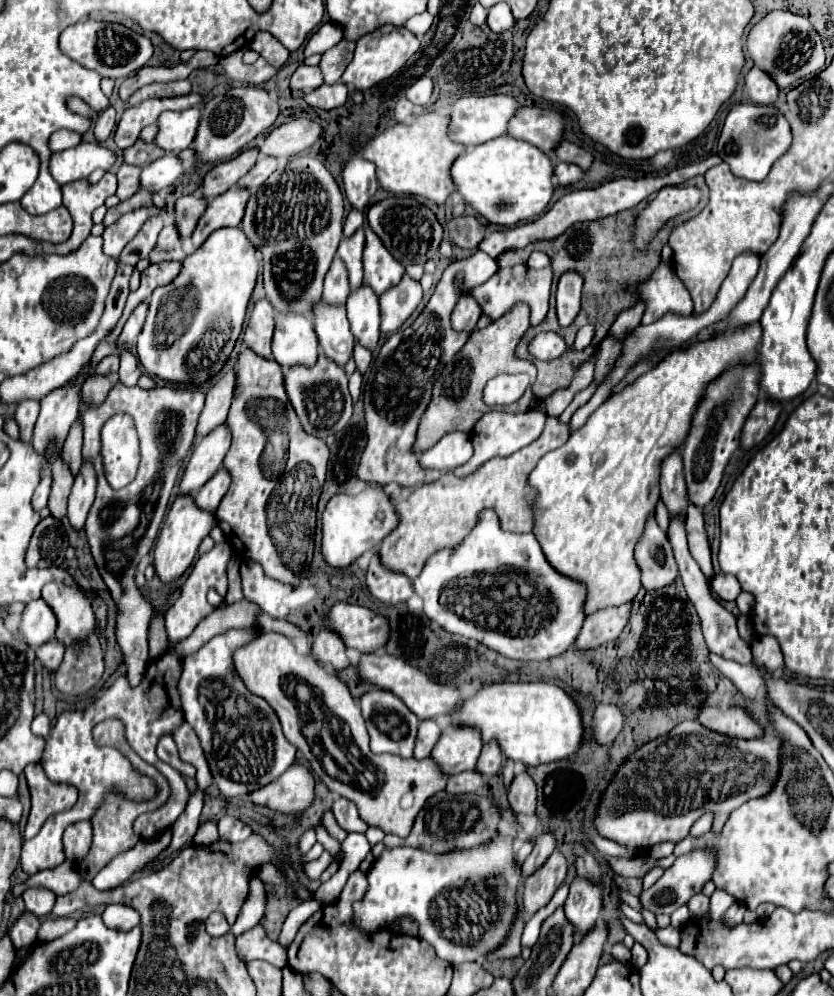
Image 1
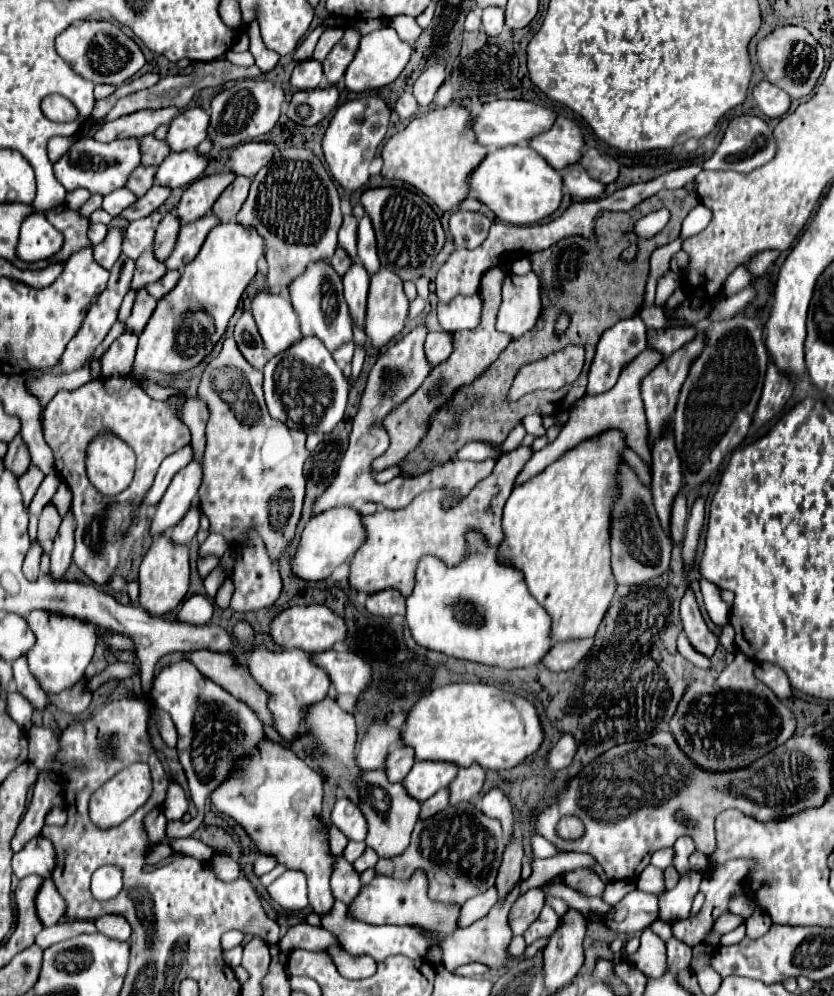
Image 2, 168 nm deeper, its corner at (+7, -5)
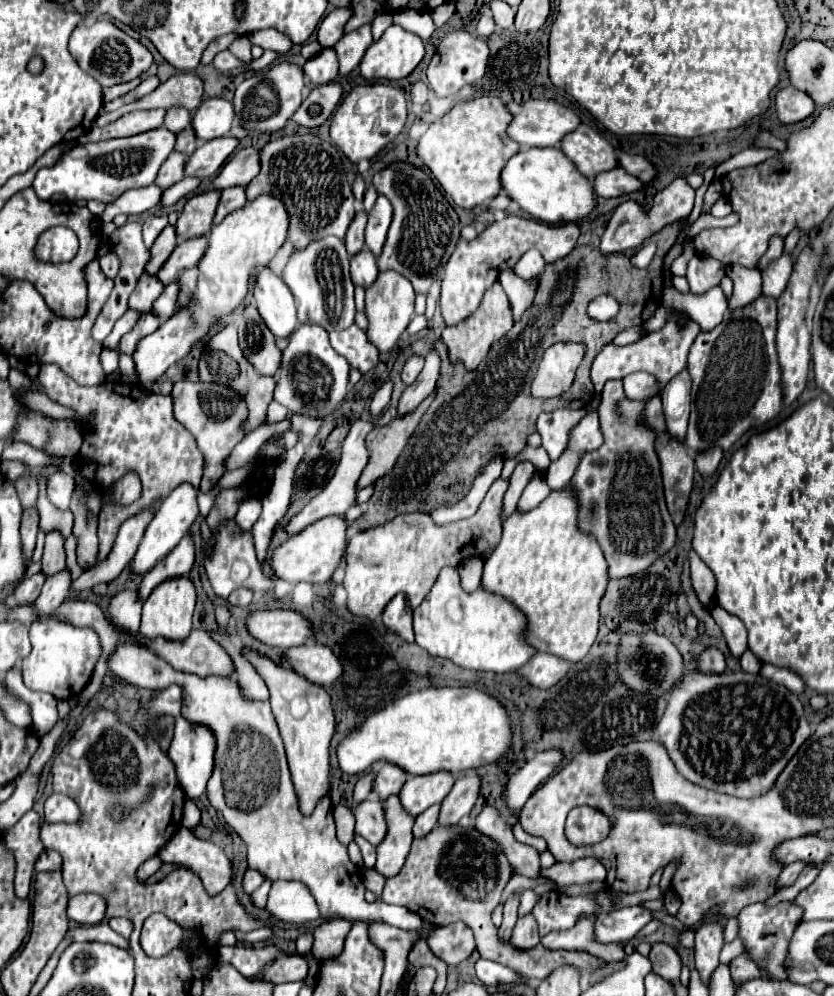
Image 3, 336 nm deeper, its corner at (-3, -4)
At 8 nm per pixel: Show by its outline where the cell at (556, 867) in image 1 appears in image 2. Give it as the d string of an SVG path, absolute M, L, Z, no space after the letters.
M529 889L525 895L521 895L511 911L509 911L509 927L513 935L523 935L527 927L537 919L537 915L543 909L543 899L545 893L541 889Z

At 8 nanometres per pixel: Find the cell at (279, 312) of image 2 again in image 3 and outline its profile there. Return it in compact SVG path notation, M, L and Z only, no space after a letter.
M263 268L257 274L253 296L261 318L275 338L285 340L297 330L299 320L295 298L281 276L273 274L269 268Z

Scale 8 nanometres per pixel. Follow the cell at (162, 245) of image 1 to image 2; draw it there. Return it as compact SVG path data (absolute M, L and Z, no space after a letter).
M151 249L143 251L141 257L137 259L137 267L135 267L131 289L139 291L139 289L147 287L149 283L155 283L157 279L161 279L165 275L165 271L167 271L165 265L155 259L155 255L153 255Z

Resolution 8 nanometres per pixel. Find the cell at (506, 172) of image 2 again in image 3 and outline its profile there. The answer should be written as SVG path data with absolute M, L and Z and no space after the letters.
M523 148L501 172L503 192L519 204L533 220L547 224L577 222L593 210L593 186L577 172L569 158L559 148Z

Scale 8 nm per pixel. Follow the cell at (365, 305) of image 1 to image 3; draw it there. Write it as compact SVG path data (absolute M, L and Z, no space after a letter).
M361 250L351 258L351 280L355 286L371 286L375 278L379 276L375 256L371 256L371 250Z

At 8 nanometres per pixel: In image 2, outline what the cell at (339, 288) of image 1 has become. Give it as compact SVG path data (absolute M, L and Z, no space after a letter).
M337 247L335 255L331 257L331 263L339 275L343 275L351 267L351 259L349 259L349 255L345 255L345 251L341 251L341 247Z

